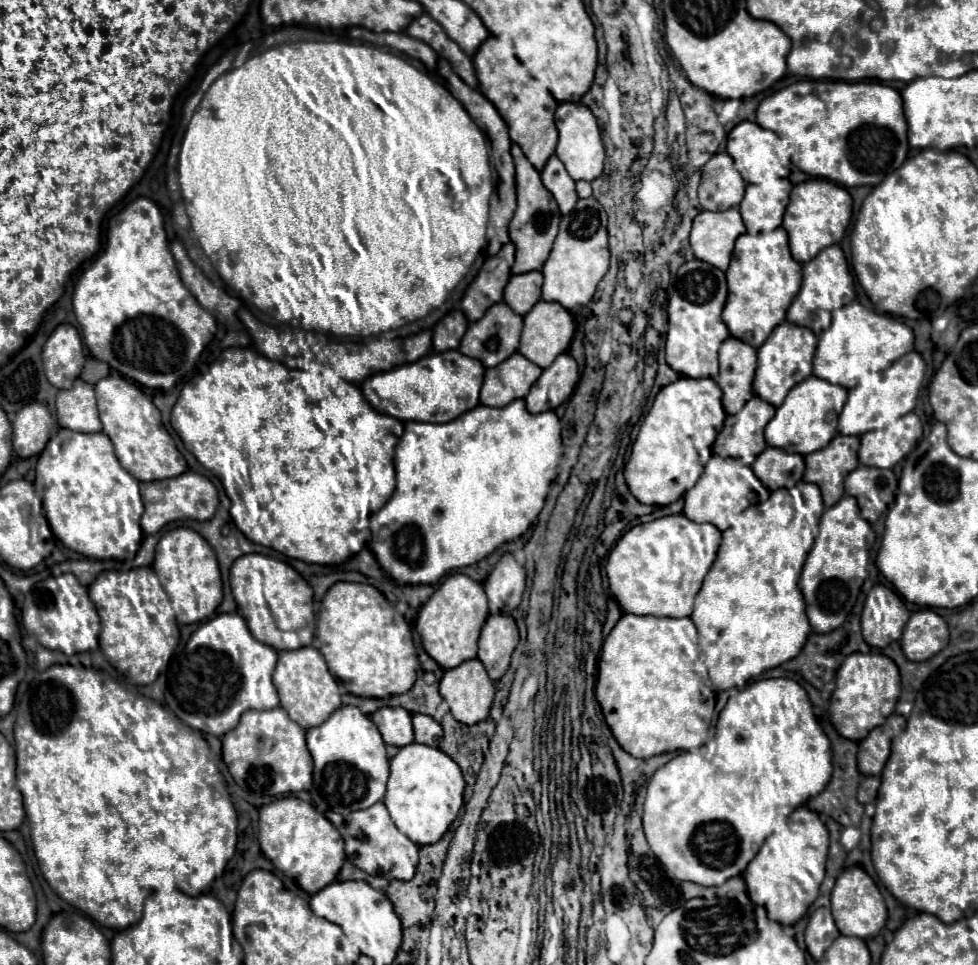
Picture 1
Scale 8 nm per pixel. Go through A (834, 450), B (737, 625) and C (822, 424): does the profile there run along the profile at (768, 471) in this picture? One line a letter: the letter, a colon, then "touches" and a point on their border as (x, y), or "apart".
A: touches (804, 467)
B: touches (781, 488)
C: touches (785, 450)

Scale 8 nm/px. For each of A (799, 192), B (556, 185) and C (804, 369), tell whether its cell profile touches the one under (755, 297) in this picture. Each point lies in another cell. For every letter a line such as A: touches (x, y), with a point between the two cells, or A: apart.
A: touches (788, 245)
B: apart
C: touches (769, 334)

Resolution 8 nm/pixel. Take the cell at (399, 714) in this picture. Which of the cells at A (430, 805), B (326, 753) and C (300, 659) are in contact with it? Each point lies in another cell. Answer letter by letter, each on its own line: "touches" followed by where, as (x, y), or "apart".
A: touches (407, 744)
B: touches (377, 730)
C: apart

